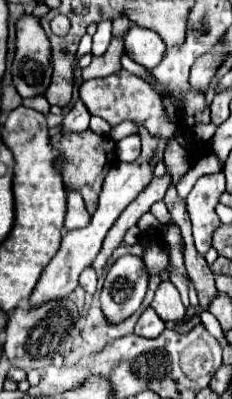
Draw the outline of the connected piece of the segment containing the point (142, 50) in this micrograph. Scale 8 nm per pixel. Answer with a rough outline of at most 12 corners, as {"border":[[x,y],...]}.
{"border":[[132,25],[124,49],[152,71],[166,45],[156,31]]}

